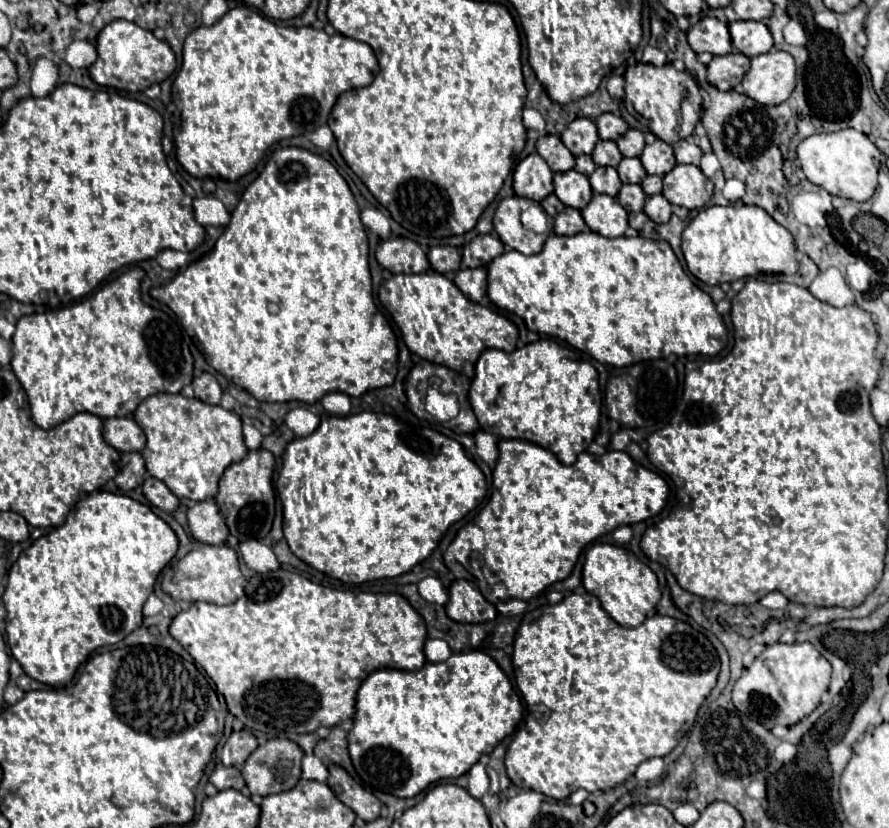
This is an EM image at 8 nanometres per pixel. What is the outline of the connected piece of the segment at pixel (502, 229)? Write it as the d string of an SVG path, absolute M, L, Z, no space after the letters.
M512 196L504 198L494 214L494 230L498 232L500 240L506 248L518 250L522 254L538 254L546 242L546 238L552 234L552 218L548 220L548 230L542 234L536 234L532 230L526 230L520 222L520 214L524 208L528 208L532 200Z

